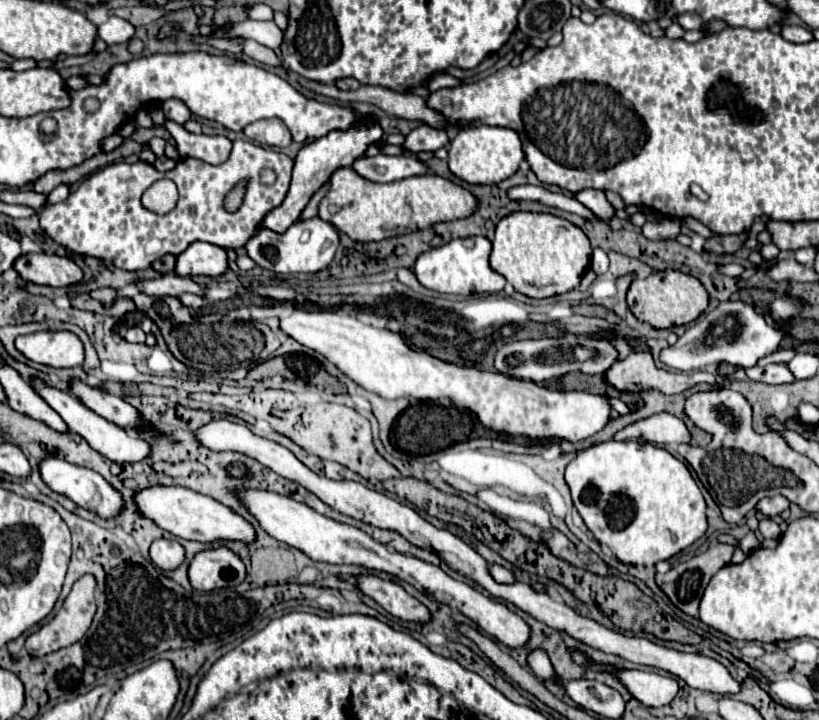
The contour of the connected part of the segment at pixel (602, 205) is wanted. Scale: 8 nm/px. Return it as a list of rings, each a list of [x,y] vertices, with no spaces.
[[[585,189],[585,191],[579,191],[575,195],[575,199],[579,203],[583,203],[599,221],[603,223],[609,223],[613,217],[615,217],[615,207],[607,201],[605,193],[603,191],[597,191],[597,189]]]

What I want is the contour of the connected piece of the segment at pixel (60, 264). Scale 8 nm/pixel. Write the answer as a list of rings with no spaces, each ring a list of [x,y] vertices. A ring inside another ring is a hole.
[[[53,253],[21,255],[15,261],[15,269],[23,281],[33,281],[39,285],[67,287],[83,281],[83,271],[79,265],[75,265],[75,261]]]

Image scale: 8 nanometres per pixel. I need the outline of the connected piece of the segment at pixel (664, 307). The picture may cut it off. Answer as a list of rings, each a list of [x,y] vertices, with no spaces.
[[[657,271],[651,273],[647,279],[637,279],[631,283],[627,291],[627,305],[631,313],[639,319],[649,323],[655,329],[669,329],[675,325],[687,325],[695,321],[709,303],[709,295],[701,281],[697,281],[691,275],[679,273],[679,271]]]

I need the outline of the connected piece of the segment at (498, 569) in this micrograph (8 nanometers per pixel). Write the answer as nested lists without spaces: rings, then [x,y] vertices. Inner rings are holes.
[[[489,565],[489,571],[497,583],[517,583],[517,577],[511,569],[505,569],[501,565]]]

